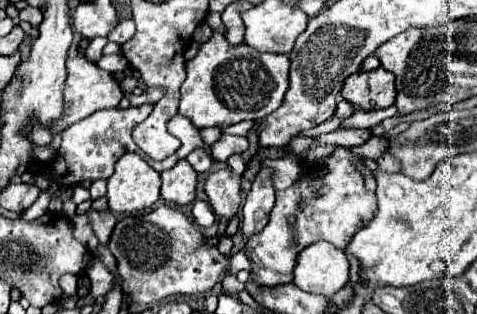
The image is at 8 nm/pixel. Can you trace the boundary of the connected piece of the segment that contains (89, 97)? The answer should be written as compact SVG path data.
M76 56L76 58L68 58L66 60L66 68L68 68L68 78L66 78L66 88L64 88L64 114L62 118L52 126L52 134L62 132L64 128L68 128L70 124L94 114L96 110L102 108L116 108L124 96L124 92L120 90L120 86L116 84L114 76L100 70L94 62L86 60L84 56Z

